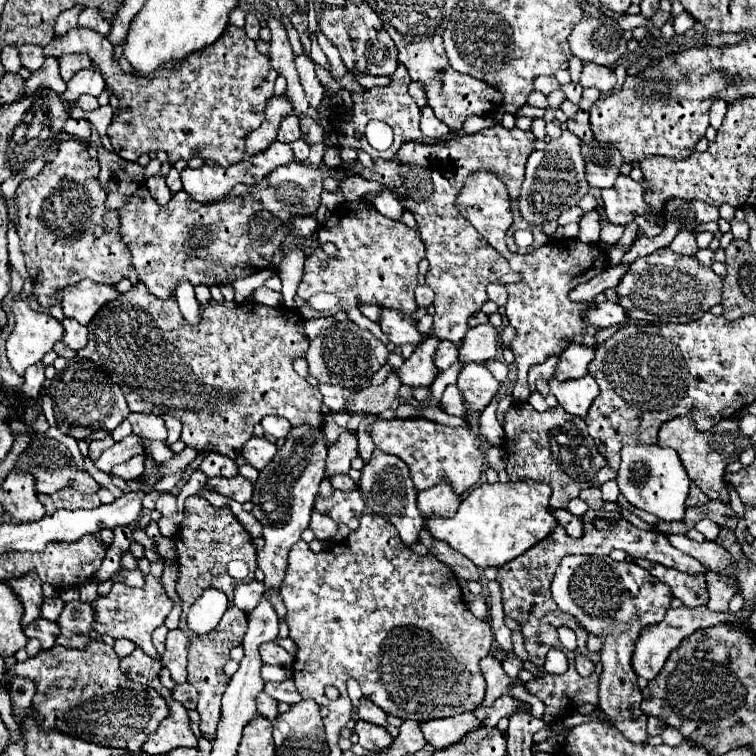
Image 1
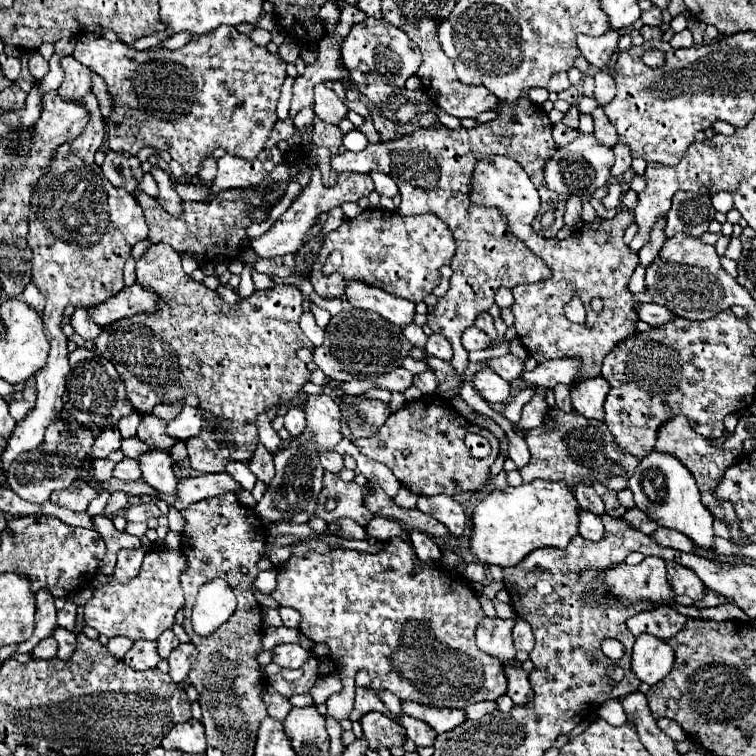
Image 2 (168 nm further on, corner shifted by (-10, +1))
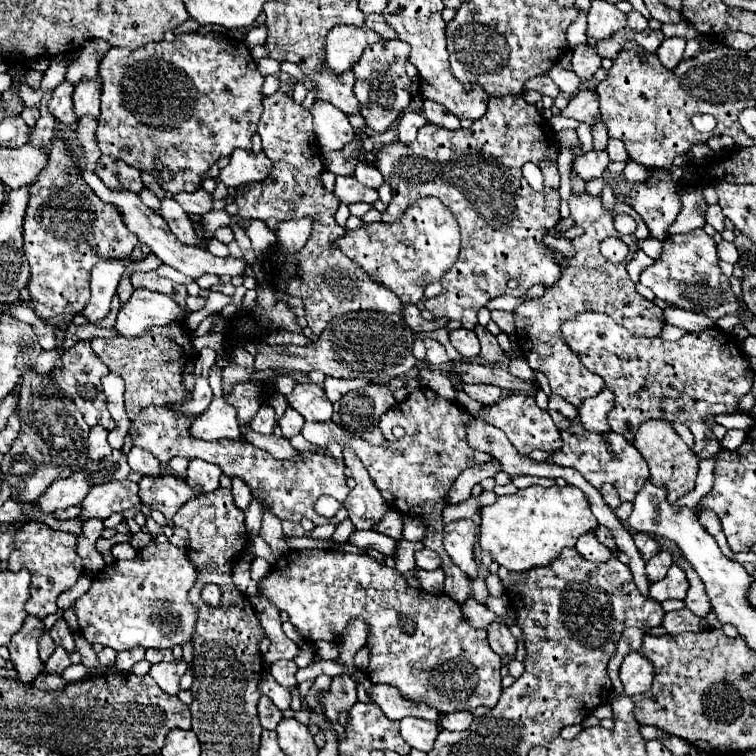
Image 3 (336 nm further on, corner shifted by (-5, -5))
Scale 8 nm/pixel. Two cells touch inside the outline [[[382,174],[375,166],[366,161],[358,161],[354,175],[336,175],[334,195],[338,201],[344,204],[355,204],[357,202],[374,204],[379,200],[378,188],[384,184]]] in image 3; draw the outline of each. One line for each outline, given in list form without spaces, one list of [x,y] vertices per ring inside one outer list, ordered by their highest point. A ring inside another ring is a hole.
[[[363,160],[358,161],[353,176],[355,176],[355,179],[362,183],[362,185],[368,186],[368,188],[374,188],[376,191],[385,182],[380,171],[376,169],[375,166]]]
[[[336,175],[334,186],[334,195],[338,197],[338,201],[344,204],[355,204],[357,202],[374,204],[379,200],[378,191],[374,188],[362,185],[355,179],[355,176],[339,176]]]

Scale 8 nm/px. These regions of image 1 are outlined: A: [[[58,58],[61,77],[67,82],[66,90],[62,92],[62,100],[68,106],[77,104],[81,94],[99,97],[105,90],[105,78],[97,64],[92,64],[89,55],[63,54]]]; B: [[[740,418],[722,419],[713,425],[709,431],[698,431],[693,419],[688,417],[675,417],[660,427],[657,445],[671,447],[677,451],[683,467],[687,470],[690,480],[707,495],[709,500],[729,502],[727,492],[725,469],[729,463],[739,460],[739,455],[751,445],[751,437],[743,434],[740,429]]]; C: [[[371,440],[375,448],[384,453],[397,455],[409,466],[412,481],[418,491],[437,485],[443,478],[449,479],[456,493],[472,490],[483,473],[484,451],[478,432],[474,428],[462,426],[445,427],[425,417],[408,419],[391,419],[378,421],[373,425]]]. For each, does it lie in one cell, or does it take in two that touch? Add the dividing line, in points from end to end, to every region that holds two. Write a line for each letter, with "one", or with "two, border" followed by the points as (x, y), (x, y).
A: two, border (92, 64), (81, 68), (67, 82)
B: one
C: one

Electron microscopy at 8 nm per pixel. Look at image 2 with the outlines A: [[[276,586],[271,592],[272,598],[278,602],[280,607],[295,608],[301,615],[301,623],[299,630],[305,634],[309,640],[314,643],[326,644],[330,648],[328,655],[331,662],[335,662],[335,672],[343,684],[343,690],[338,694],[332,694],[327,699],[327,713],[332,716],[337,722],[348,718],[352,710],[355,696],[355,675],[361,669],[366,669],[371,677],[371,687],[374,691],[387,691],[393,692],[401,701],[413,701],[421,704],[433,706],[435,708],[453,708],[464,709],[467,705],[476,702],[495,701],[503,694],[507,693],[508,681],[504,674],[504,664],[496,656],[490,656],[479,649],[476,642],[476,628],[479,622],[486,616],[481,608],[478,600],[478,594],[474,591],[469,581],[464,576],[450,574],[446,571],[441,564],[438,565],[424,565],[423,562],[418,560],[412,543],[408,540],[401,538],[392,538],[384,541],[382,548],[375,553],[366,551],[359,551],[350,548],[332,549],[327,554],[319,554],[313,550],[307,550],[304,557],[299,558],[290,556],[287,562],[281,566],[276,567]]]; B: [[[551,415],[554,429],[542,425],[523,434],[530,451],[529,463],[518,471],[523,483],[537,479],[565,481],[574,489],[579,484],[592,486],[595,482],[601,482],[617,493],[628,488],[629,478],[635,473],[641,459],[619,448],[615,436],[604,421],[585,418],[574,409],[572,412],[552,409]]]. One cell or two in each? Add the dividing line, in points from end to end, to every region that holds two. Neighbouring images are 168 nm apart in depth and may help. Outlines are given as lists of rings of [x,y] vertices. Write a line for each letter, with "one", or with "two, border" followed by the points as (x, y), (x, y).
A: one
B: one

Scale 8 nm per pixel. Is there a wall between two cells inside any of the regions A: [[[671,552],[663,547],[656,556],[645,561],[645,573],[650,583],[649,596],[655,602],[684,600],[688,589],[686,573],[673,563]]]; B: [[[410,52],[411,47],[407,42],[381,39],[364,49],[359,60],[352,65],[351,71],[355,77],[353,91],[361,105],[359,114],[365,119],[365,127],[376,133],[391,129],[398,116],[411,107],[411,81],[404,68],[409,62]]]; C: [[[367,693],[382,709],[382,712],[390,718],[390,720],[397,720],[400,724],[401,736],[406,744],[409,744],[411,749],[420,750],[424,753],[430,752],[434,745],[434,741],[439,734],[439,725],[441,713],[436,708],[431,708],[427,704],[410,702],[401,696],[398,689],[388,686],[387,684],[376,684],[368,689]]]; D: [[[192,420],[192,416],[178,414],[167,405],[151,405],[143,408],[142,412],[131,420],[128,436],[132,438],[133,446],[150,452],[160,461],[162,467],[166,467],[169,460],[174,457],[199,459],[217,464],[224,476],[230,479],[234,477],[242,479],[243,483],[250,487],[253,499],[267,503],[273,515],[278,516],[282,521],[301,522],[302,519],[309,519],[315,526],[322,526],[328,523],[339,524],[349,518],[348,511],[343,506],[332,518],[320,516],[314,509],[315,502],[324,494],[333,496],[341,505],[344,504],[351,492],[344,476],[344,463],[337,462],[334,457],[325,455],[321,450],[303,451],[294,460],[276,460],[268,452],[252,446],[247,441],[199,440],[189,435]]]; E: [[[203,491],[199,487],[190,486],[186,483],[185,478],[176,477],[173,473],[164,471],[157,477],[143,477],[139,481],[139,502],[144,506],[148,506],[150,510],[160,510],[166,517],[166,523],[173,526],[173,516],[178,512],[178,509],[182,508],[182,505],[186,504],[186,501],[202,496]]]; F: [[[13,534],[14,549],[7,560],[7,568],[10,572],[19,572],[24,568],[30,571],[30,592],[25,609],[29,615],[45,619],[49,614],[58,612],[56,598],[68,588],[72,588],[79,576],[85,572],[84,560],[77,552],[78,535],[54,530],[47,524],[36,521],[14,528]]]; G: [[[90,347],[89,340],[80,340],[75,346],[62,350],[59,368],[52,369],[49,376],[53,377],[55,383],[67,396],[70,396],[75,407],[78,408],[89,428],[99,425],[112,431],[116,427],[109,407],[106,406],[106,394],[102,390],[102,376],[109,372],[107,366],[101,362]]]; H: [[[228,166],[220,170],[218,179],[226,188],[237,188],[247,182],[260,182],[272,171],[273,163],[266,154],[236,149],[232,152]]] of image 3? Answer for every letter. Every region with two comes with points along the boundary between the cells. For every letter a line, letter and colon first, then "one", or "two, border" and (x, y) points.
A: two, border (673, 563), (669, 566), (663, 578), (650, 583)
B: one
C: two, border (399, 721), (403, 717), (412, 716), (421, 717), (436, 723)
D: one
E: one
F: one
G: one
H: one

